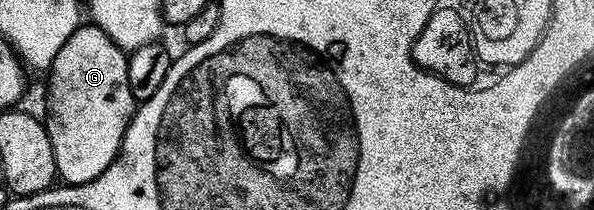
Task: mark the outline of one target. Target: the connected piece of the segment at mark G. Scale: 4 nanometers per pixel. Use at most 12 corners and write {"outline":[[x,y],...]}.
{"outline":[[82,24],[53,60],[58,178],[79,186],[122,149],[128,54]]}

